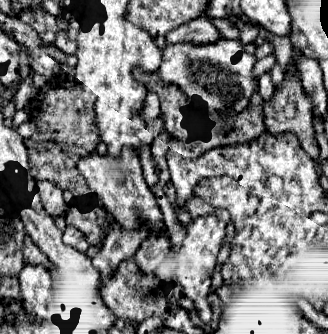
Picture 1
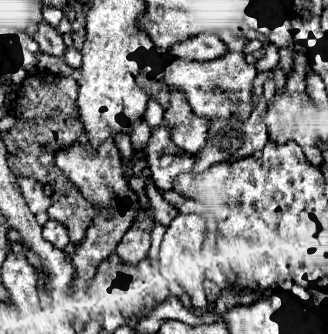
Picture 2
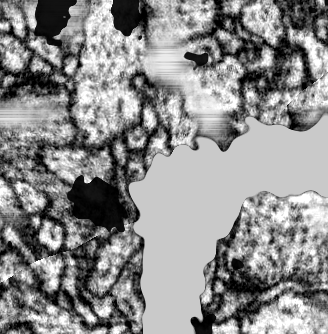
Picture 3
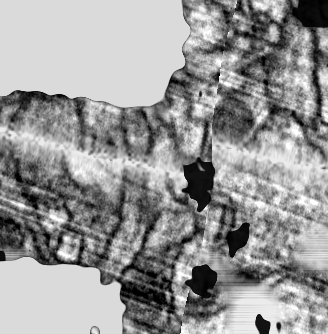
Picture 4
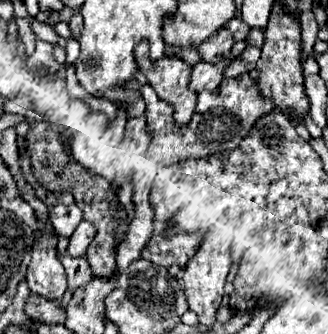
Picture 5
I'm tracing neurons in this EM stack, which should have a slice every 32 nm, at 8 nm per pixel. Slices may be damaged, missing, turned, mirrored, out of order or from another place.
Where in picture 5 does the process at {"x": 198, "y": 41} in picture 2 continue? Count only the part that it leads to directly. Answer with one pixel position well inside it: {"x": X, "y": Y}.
{"x": 219, "y": 49}

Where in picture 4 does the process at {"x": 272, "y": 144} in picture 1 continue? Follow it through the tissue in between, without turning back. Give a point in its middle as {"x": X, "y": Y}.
{"x": 289, "y": 195}

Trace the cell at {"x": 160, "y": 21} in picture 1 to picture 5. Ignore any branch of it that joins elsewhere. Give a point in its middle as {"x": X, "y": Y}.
{"x": 206, "y": 5}

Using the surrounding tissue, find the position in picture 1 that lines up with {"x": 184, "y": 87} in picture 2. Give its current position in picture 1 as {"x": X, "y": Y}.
{"x": 180, "y": 75}

